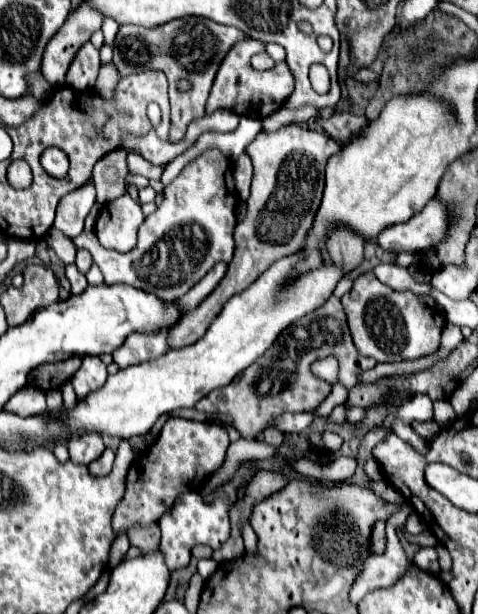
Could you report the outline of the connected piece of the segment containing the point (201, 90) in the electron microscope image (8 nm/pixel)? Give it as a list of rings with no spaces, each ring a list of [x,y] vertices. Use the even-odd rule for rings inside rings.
[[[195,16],[171,20],[155,30],[141,26],[121,26],[113,44],[113,64],[121,76],[131,76],[143,70],[163,70],[169,80],[169,102],[171,102],[171,128],[167,140],[177,144],[183,140],[191,120],[205,114],[205,102],[219,70],[219,64],[227,56],[233,44],[249,40],[245,32],[233,26],[223,26],[213,20],[201,20]],[[147,48],[151,54],[147,54]],[[179,80],[189,82],[187,92],[179,92]]]

